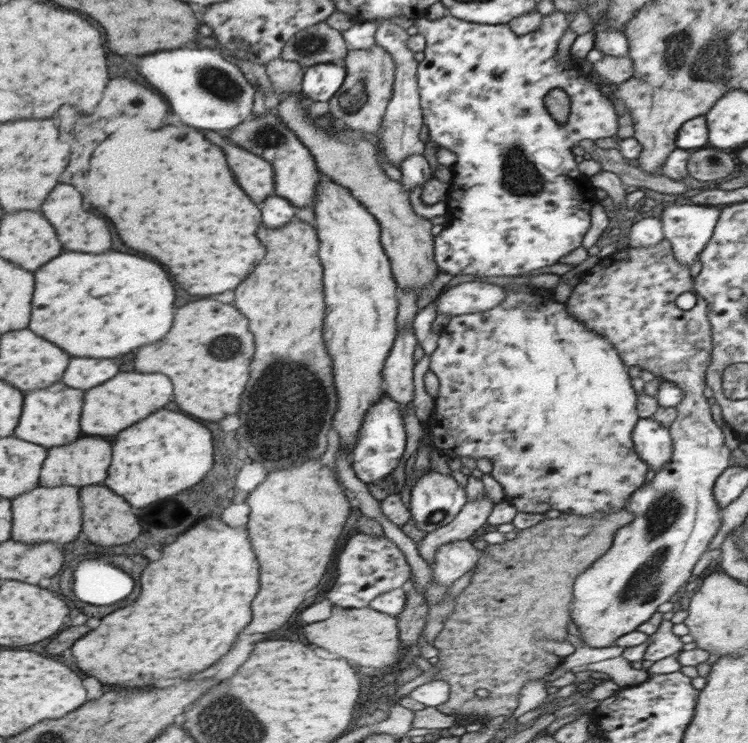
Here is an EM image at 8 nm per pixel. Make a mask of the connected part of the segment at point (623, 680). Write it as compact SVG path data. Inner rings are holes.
M622 656L587 664L586 666L577 666L572 671L577 673L583 670L605 672L620 688L640 684L647 677L647 672L644 669L634 669L634 667L631 667L630 662Z

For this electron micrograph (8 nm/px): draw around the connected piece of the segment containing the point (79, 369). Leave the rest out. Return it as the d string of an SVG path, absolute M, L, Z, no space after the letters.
M72 358L72 366L68 366L68 374L64 374L64 382L72 388L90 390L118 374L118 364L114 360L96 360L96 358Z

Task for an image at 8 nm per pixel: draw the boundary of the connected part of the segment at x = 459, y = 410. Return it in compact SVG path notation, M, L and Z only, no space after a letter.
M527 288L528 290L532 290L532 294L524 294L524 292L512 292L512 290L508 290L506 292L506 300L504 300L504 304L502 306L497 306L497 308L486 310L484 312L478 312L474 314L466 314L466 315L458 315L453 316L450 319L450 322L444 329L440 332L440 338L438 339L438 345L434 353L430 357L429 370L432 371L439 380L440 388L438 396L435 398L435 409L431 417L427 420L427 432L430 438L432 439L433 449L441 450L441 454L447 455L452 459L453 462L456 461L461 456L469 456L475 458L488 458L490 462L492 462L493 469L491 471L491 476L494 476L494 479L498 480L501 483L504 494L508 496L508 498L520 498L520 496L524 496L524 494L528 494L526 490L524 490L524 478L526 478L526 472L544 472L544 476L556 476L556 478L560 478L560 484L562 486L544 486L544 490L538 490L538 494L534 494L534 496L544 496L544 500L528 500L528 502L520 502L520 504L511 504L515 506L520 512L532 512L534 514L576 514L577 516L582 517L592 517L599 516L599 514L608 514L609 512L616 512L618 510L622 510L626 508L624 503L626 499L630 497L636 489L639 489L640 486L644 484L644 480L646 480L646 473L649 470L649 466L640 458L640 455L636 452L633 440L632 433L636 423L639 421L639 414L637 411L637 396L632 384L630 383L631 378L628 376L628 366L625 363L622 363L622 359L620 359L620 355L618 355L618 351L613 346L611 342L608 342L606 338L603 336L599 336L593 332L590 328L587 328L583 322L580 322L578 318L571 317L571 311L567 309L565 304L556 304L552 298L548 298L550 296L549 290L542 289L533 289Z

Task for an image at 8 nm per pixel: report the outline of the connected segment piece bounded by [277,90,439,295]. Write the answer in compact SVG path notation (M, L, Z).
M300 91L281 92L279 95L284 96L284 98L279 105L277 115L310 150L315 158L318 170L336 182L337 185L345 186L346 189L350 190L352 196L368 209L372 217L376 218L376 222L380 226L380 244L382 244L383 250L390 260L392 277L398 285L399 295L406 293L406 291L414 291L414 293L419 294L426 285L434 283L439 268L434 262L434 240L431 232L433 225L430 220L421 218L414 212L410 203L410 190L405 190L401 181L390 179L382 170L382 167L378 164L378 159L376 159L377 147L361 137L359 132L348 129L348 127L347 130L337 130L333 126L336 119L331 115L325 114L321 118L311 116L307 106L305 106L306 97L302 97Z

